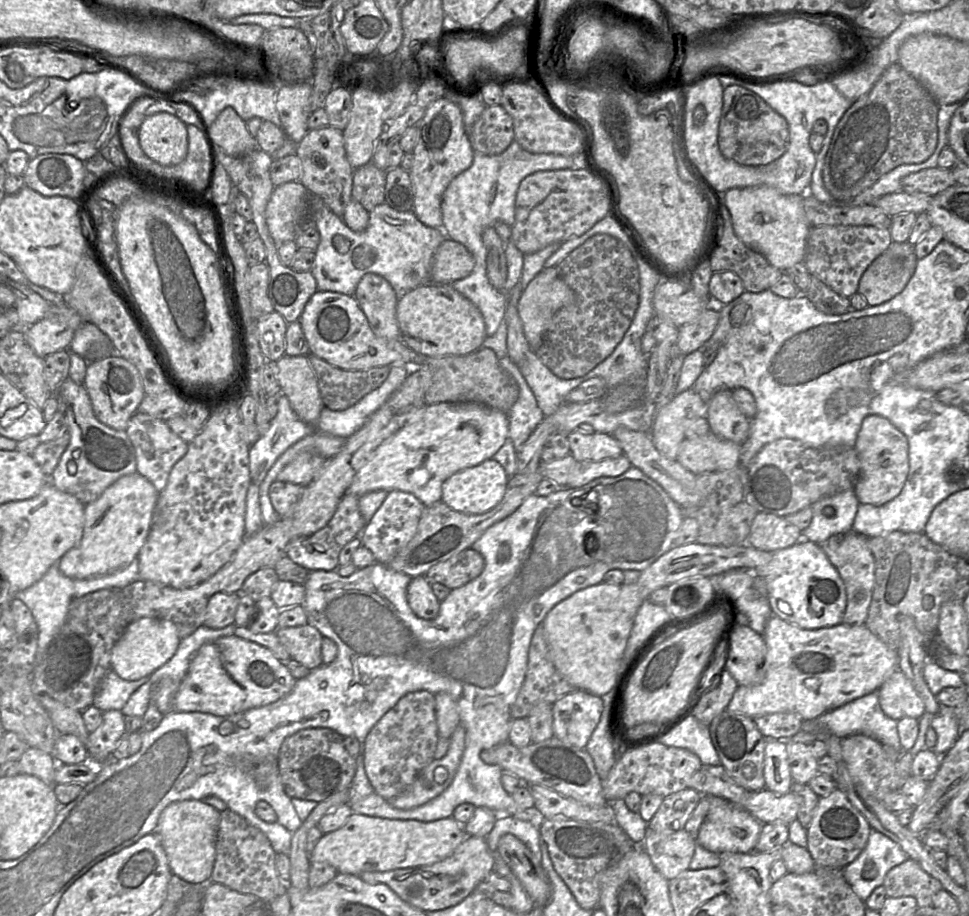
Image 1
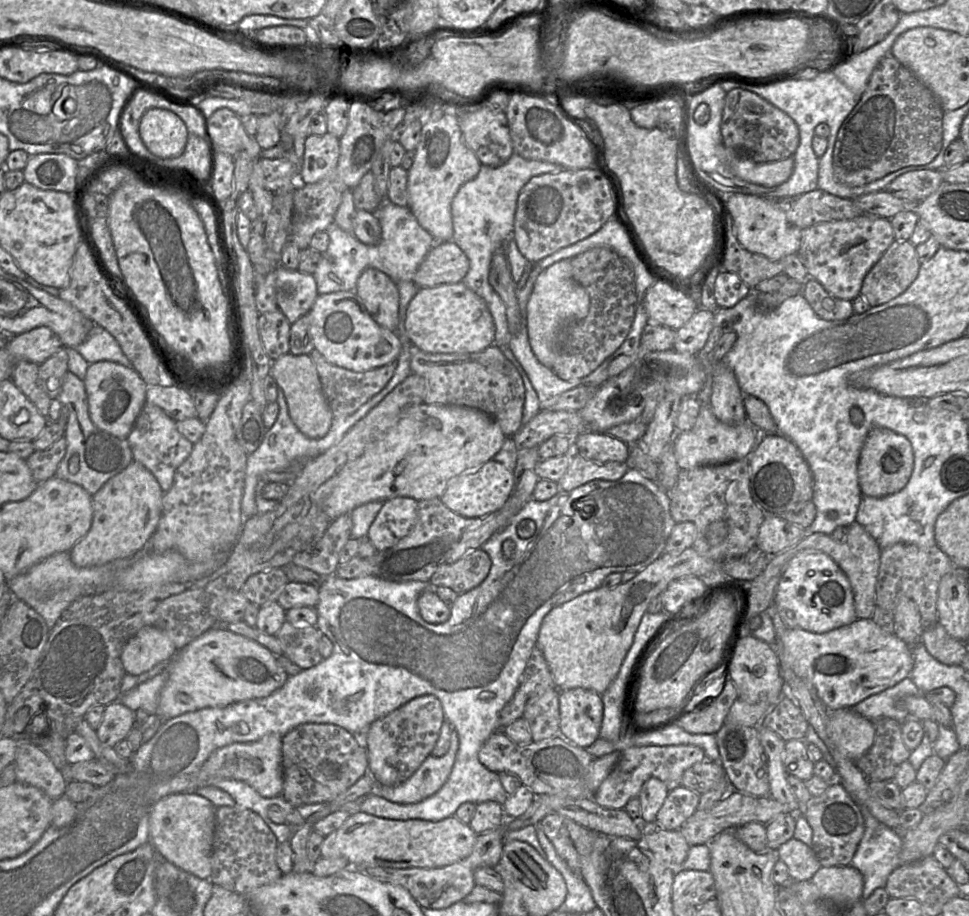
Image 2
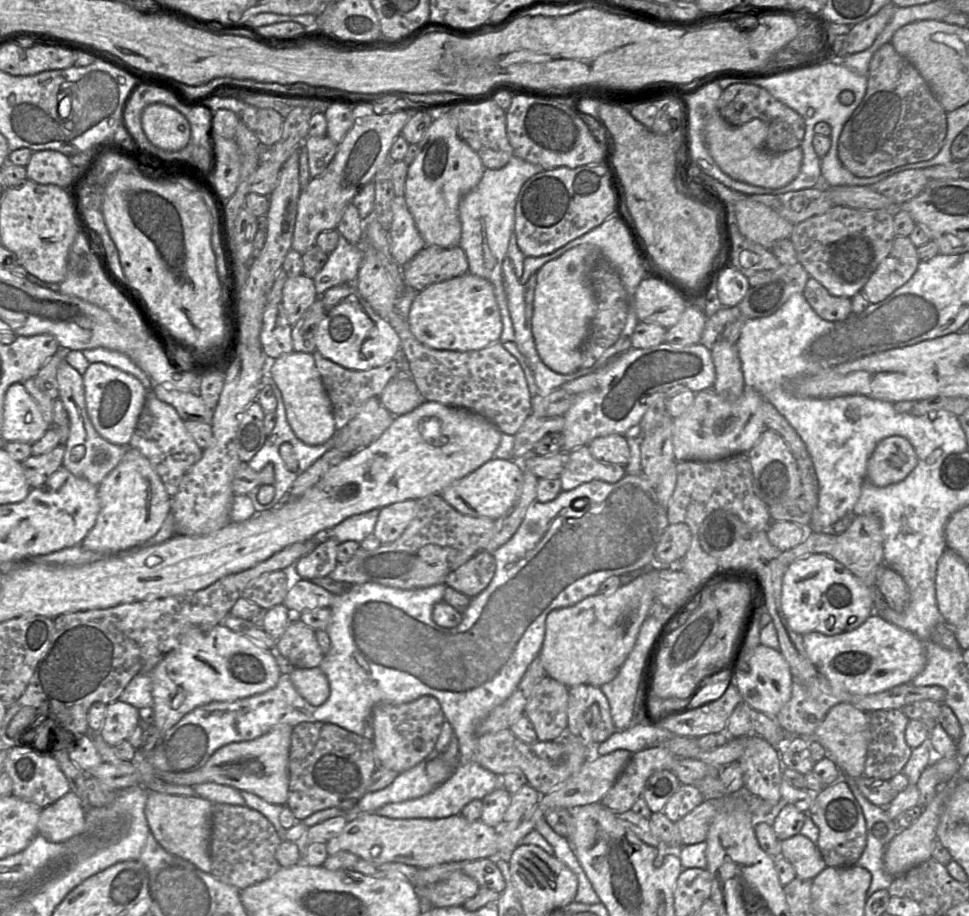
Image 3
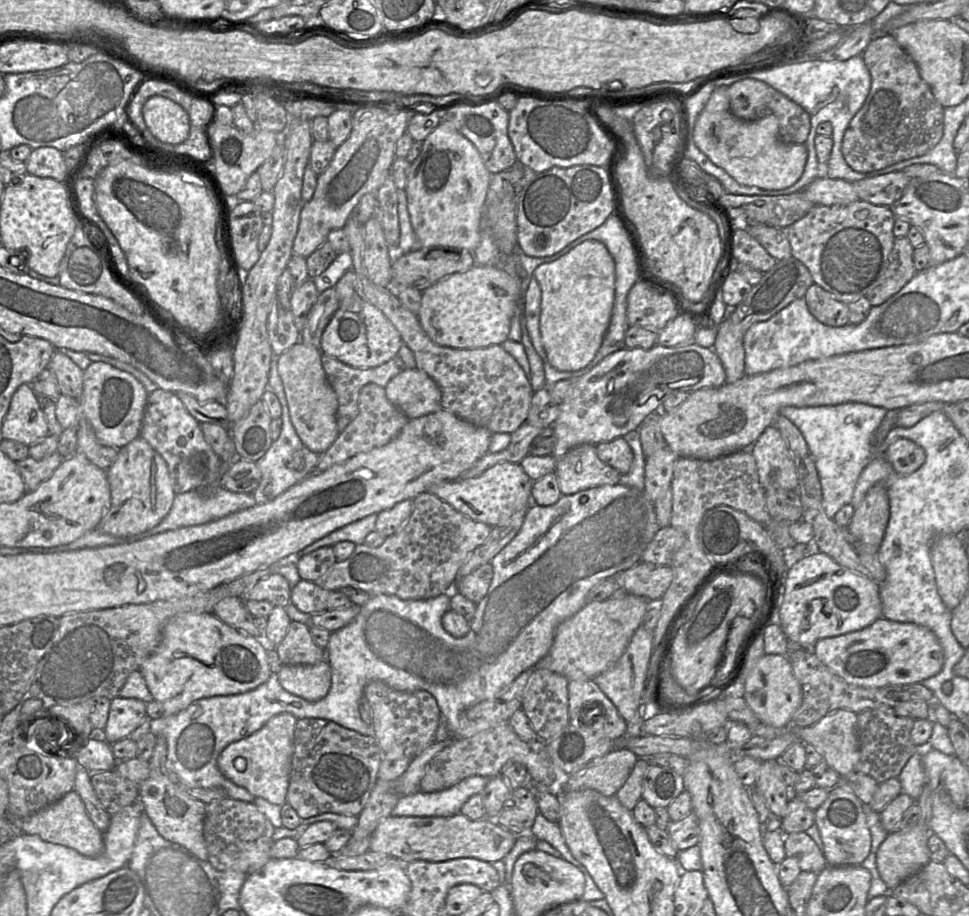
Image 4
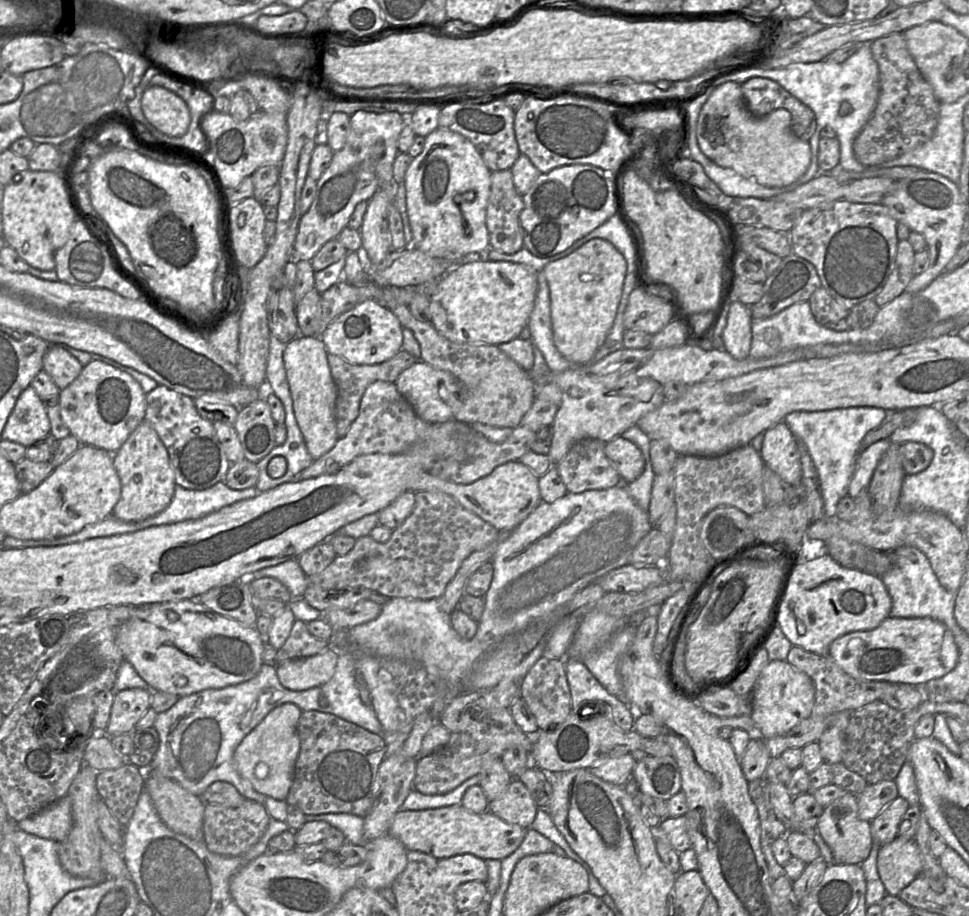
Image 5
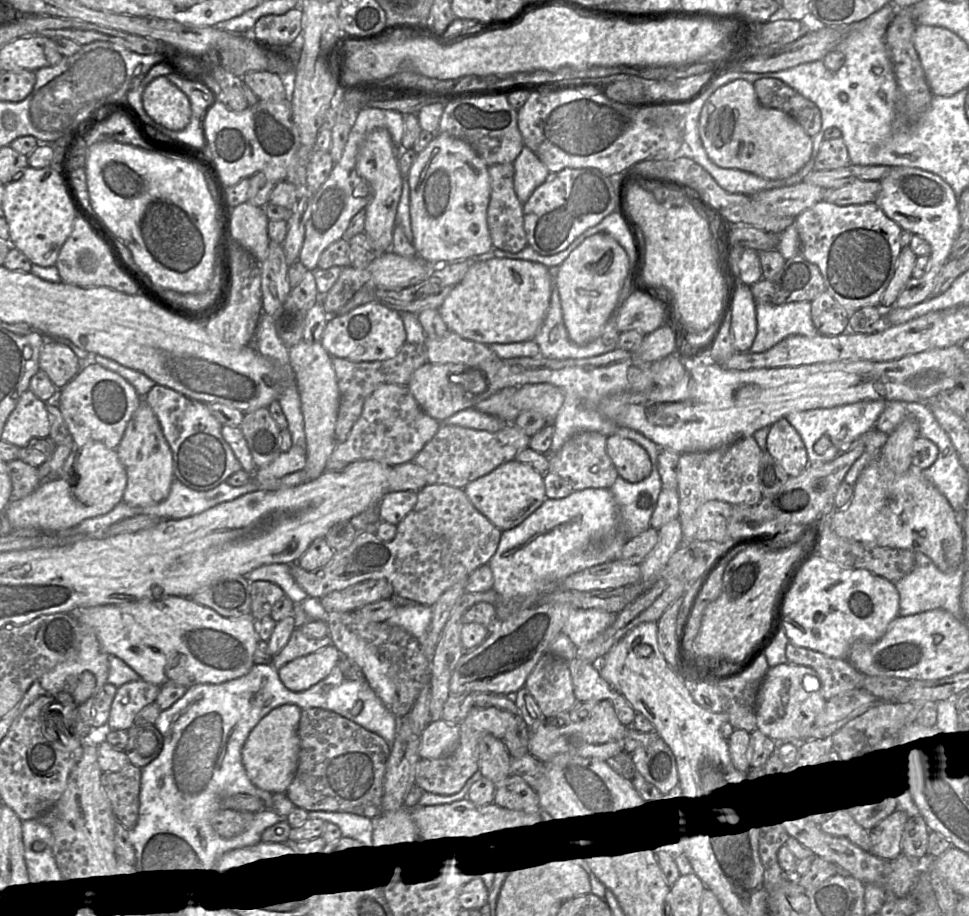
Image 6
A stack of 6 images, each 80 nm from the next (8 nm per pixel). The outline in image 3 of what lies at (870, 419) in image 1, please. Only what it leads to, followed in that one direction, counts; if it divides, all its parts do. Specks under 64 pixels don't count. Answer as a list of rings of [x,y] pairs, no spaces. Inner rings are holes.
[[[889,436],[876,445],[867,462],[866,480],[886,487],[904,480],[917,466],[918,456],[902,436]]]

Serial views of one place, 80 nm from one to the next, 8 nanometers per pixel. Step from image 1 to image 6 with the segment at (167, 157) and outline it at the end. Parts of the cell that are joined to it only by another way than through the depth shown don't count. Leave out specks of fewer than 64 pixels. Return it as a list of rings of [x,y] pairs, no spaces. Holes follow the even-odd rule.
[[[166,76],[156,77],[145,87],[142,104],[154,122],[172,131],[183,130],[191,118],[188,97]]]

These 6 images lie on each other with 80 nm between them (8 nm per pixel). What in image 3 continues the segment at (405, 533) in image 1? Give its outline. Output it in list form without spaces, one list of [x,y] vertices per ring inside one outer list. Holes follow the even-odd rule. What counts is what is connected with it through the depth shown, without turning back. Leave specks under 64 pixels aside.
[[[416,500],[396,502],[379,509],[373,535],[382,544],[398,539],[410,525],[417,511]]]

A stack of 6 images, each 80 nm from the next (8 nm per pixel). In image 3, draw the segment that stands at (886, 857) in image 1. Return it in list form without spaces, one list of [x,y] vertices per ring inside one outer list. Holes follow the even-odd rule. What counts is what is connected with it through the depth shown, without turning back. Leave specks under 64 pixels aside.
[[[842,776],[847,780],[849,787],[859,802],[866,821],[867,843],[866,847],[855,864],[871,873],[871,884],[866,893],[867,899],[876,891],[890,887],[894,879],[886,873],[883,864],[884,854],[890,841],[901,830],[897,822],[886,813],[886,808],[870,802],[860,791],[855,780]]]

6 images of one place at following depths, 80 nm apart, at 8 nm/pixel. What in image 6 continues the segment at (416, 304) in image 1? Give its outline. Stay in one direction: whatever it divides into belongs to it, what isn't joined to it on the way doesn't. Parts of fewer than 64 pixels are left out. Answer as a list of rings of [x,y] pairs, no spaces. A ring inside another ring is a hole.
[[[492,258],[474,261],[438,311],[448,329],[464,339],[486,345],[515,343],[534,339],[545,320],[550,298],[551,276],[546,266],[522,259]]]

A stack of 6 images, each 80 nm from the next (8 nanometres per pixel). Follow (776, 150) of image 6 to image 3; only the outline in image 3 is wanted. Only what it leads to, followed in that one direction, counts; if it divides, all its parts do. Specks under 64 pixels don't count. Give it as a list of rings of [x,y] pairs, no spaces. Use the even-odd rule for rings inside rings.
[[[716,112],[704,127],[704,142],[716,164],[729,177],[753,186],[777,189],[796,178],[801,168],[803,152],[800,147],[780,154],[769,152],[766,149],[768,131],[768,124],[760,119],[735,127]]]

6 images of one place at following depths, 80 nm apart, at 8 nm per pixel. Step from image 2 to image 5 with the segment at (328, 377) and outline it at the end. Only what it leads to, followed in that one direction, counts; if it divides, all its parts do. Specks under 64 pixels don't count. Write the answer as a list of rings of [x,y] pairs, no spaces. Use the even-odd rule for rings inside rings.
[[[403,349],[387,361],[371,365],[351,364],[337,355],[328,353],[327,362],[337,387],[335,406],[337,436],[339,438],[345,436],[349,427],[359,415],[361,398],[371,383],[375,381],[395,382],[405,369],[417,361],[418,359]]]

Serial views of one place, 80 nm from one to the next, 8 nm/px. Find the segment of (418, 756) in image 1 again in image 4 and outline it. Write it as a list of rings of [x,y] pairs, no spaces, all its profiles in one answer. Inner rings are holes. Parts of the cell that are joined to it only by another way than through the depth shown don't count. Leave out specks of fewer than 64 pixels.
[[[374,680],[364,690],[372,709],[374,737],[383,754],[395,747],[404,747],[404,753],[410,759],[418,757],[435,741],[435,735],[442,719],[442,714],[434,696],[425,691],[399,691],[386,683]]]

